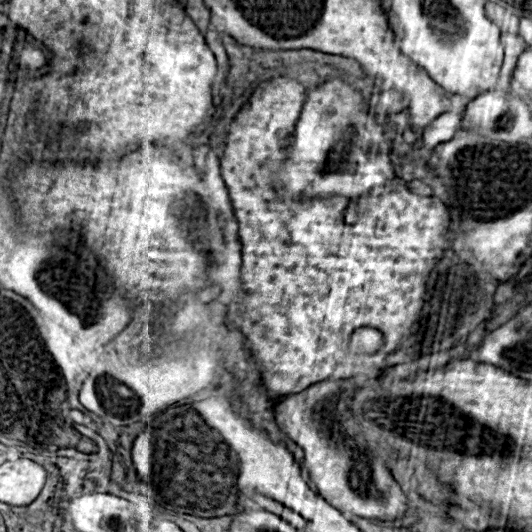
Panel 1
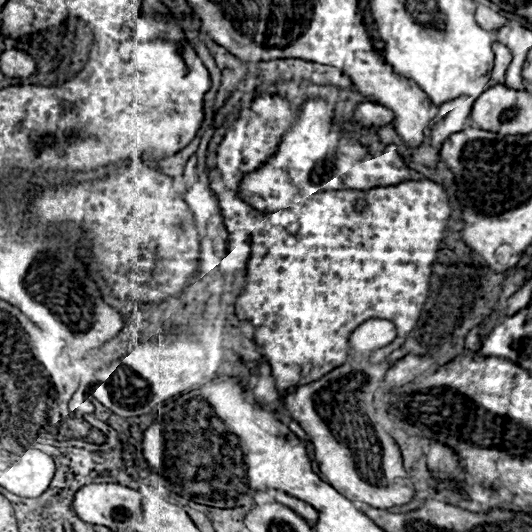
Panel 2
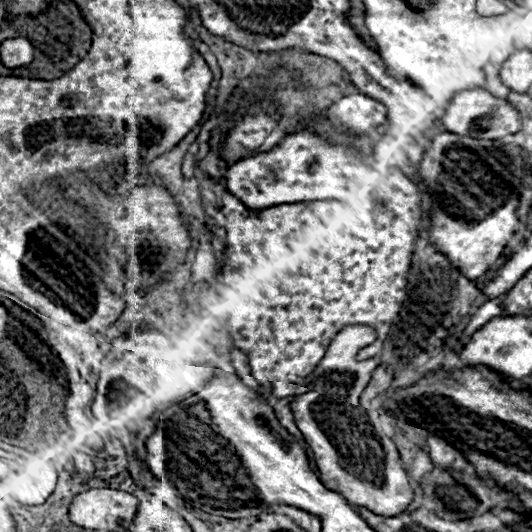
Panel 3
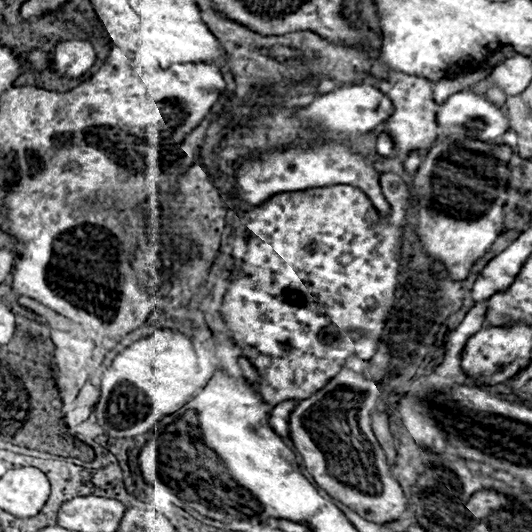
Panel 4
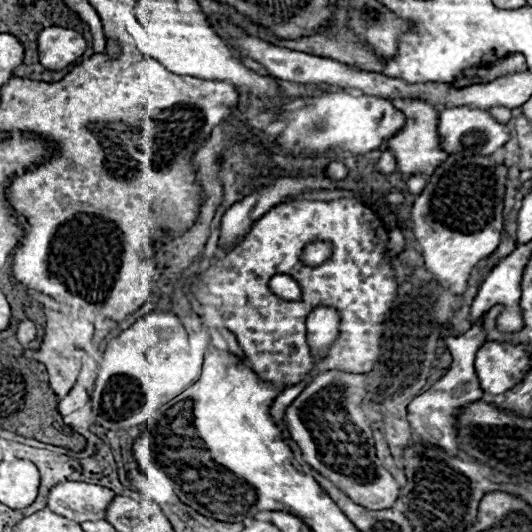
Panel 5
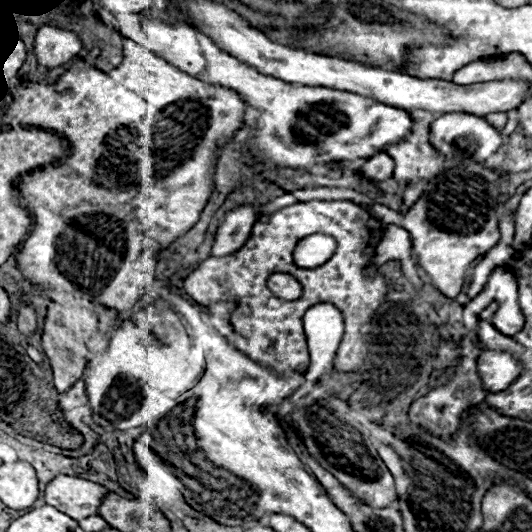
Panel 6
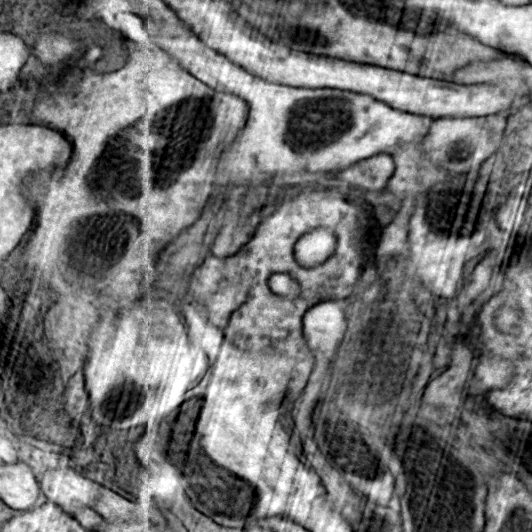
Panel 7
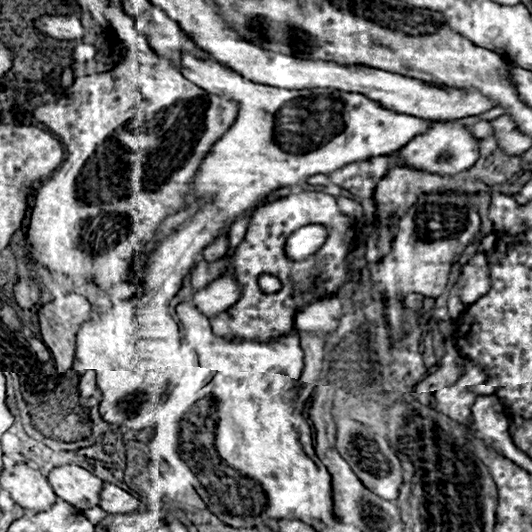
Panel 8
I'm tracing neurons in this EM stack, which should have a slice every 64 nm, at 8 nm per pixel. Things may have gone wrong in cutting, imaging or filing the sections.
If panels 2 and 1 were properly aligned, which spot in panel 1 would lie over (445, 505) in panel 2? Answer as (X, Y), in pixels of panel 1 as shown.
(434, 514)

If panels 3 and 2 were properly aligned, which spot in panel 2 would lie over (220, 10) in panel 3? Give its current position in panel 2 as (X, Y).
(223, 18)

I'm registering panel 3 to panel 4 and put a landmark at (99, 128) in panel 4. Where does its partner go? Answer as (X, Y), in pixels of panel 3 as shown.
(78, 119)

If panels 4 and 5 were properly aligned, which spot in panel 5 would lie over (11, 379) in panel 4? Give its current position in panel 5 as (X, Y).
(4, 369)

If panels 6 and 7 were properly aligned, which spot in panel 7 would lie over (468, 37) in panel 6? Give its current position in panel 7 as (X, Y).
(468, 37)

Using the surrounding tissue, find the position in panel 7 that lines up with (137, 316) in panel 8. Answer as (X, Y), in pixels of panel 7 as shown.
(147, 315)

